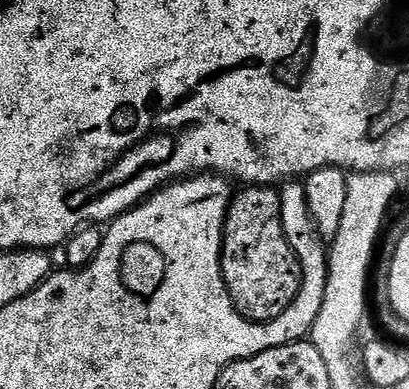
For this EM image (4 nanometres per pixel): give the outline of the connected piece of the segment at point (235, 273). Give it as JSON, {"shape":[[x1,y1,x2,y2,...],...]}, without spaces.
{"shape":[[250,185,241,188,228,206,220,248,223,283,231,303,244,319,252,323,276,320,301,291,300,259,285,236,281,197,272,188]]}

